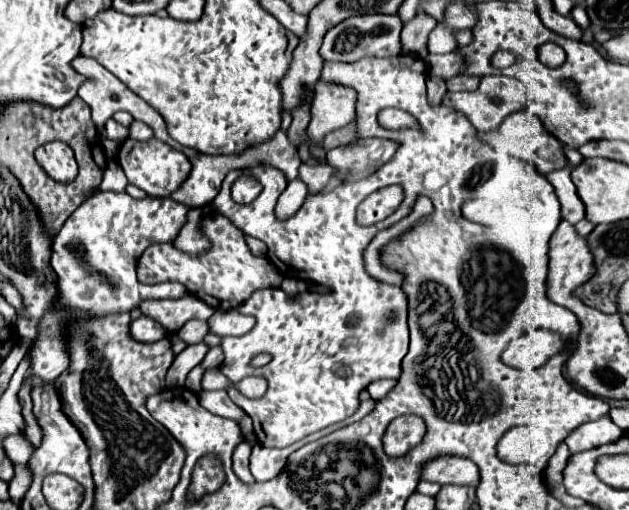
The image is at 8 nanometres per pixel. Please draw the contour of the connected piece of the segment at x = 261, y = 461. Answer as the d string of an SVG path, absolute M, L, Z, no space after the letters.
M329 426L329 428L325 428L325 430L319 430L319 432L303 438L303 440L299 440L297 444L293 444L293 446L289 446L289 448L267 448L267 446L255 444L255 446L253 446L253 454L251 454L251 464L249 464L251 474L255 476L257 482L265 482L265 480L271 480L273 476L279 476L279 472L281 472L283 466L287 464L287 458L289 458L295 450L299 450L299 448L305 446L305 444L309 444L311 440L317 440L317 438L333 432L335 428L337 428L337 426Z

